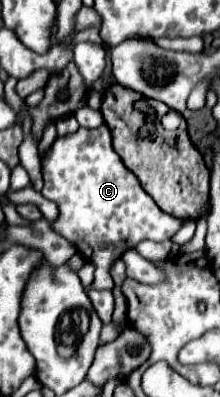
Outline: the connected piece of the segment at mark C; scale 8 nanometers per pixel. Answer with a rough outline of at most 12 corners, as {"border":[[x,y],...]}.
{"border":[[107,124],[43,156],[51,226],[95,264],[87,292],[141,240],[183,224],[161,212]]}

